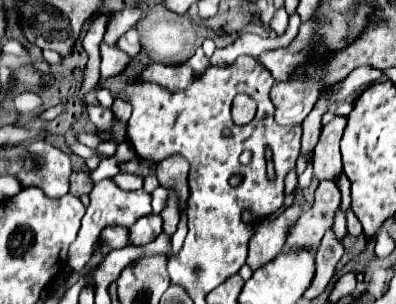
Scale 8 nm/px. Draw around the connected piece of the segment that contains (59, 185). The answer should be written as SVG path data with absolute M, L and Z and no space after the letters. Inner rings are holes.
M44 140L30 144L28 148L36 158L42 158L38 170L28 174L18 174L24 186L38 186L46 192L48 198L60 198L68 192L70 174L72 174L72 158L68 152L50 146ZM46 158L46 160L44 160Z

